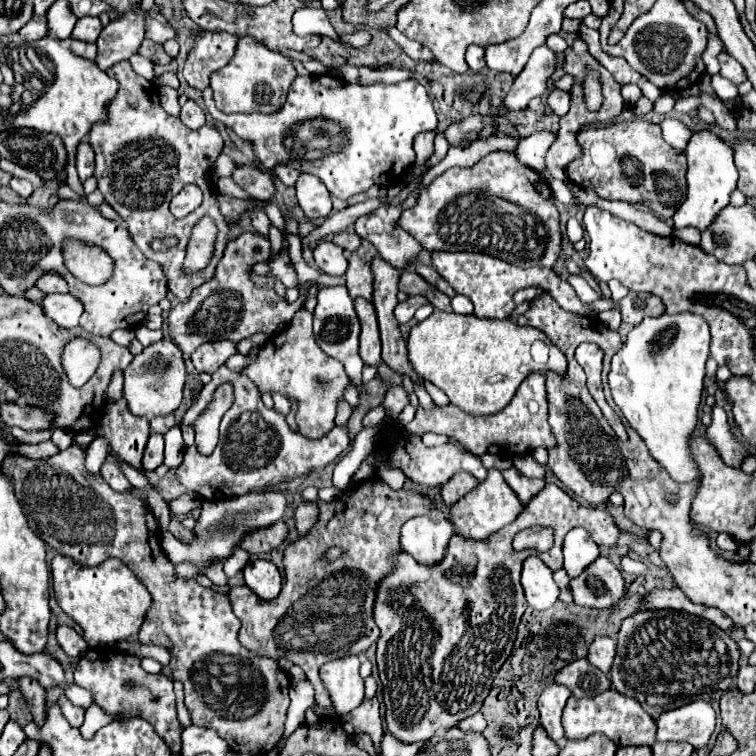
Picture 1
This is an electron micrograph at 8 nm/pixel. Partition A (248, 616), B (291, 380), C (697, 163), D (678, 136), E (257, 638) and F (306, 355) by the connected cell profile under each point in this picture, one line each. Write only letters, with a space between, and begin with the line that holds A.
A E
B F
C
D

